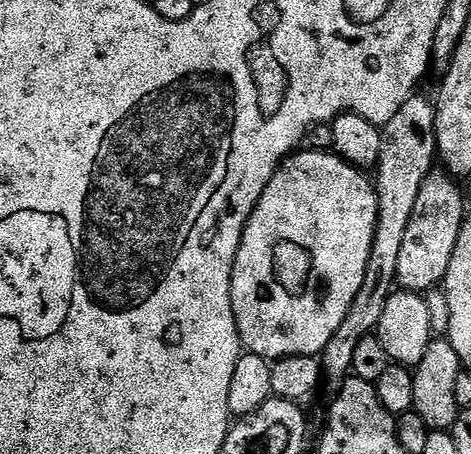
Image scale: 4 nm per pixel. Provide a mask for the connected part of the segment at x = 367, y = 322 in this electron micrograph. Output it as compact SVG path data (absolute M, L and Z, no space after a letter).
M418 92L402 105L400 112L396 112L386 126L381 127L380 160L376 167L378 227L368 272L362 290L356 294L356 300L344 318L344 324L336 328L336 336L330 337L320 351L325 381L330 381L334 388L341 387L346 381L352 371L352 355L360 340L377 331L380 316L384 316L384 304L388 304L391 294L395 293L400 244L404 244L404 232L408 228L408 220L412 220L412 208L416 208L416 196L420 196L420 188L424 188L424 180L435 169L438 158L437 115L435 103Z

